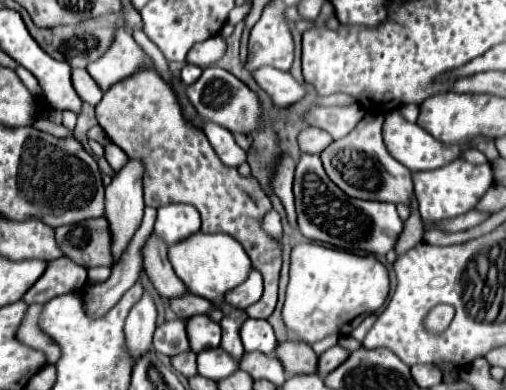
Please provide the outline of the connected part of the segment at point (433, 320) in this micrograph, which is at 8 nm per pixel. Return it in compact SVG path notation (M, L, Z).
M439 306L439 308L433 308L433 312L427 316L425 324L429 324L431 332L443 332L451 320L453 320L453 308L451 306Z

